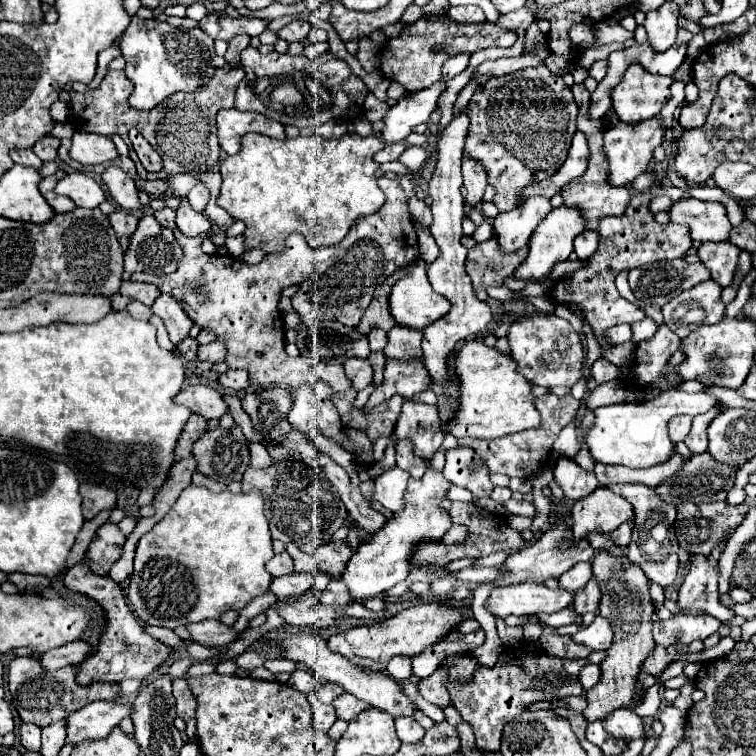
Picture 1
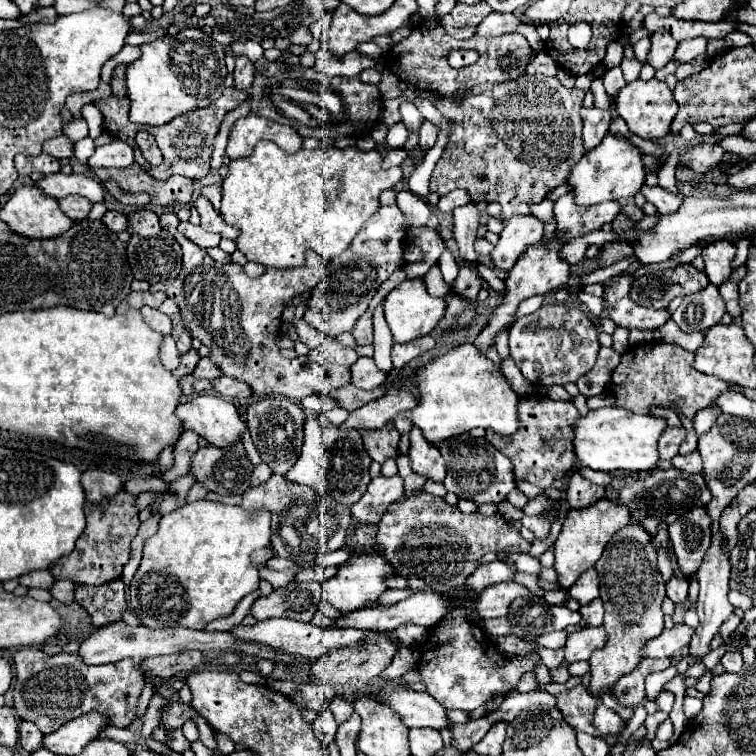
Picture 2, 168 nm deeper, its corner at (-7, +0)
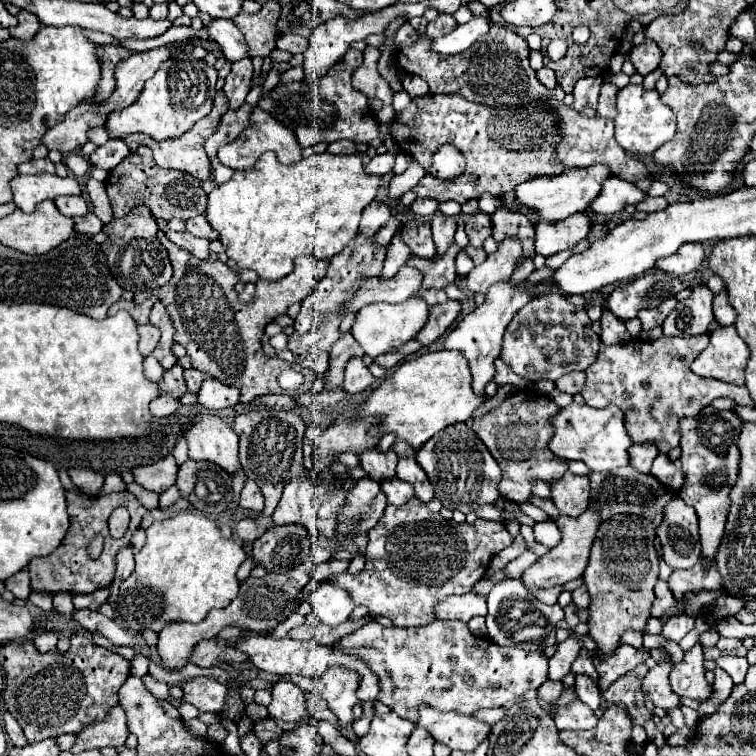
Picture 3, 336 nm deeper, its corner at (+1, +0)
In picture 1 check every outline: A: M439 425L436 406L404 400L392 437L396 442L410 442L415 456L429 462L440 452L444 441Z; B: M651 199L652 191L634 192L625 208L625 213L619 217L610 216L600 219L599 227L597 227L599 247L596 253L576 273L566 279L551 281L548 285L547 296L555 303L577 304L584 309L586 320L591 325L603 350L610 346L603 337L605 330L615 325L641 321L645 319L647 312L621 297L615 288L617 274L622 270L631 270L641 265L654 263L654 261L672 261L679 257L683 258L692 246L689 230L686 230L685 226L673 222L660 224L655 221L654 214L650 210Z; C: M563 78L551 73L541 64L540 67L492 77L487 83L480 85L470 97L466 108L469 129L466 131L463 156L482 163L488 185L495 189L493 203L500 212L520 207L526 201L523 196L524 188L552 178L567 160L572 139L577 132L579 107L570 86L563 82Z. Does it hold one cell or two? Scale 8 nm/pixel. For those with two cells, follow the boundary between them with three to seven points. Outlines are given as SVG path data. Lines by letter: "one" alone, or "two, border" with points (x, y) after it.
A: one
B: one
C: one

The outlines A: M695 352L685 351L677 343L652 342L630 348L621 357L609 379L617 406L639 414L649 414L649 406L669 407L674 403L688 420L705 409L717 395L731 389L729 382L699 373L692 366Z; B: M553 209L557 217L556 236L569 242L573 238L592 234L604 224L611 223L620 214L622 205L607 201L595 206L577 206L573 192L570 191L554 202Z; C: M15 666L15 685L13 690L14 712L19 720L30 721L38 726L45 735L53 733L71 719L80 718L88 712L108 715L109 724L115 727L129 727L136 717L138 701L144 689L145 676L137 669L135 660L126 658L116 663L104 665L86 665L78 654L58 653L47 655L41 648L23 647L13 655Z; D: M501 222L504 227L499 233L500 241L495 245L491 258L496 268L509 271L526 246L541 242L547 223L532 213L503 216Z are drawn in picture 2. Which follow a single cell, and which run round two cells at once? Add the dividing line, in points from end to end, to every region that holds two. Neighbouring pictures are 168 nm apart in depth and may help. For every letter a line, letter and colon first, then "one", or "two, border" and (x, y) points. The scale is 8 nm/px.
A: one
B: one
C: one
D: one

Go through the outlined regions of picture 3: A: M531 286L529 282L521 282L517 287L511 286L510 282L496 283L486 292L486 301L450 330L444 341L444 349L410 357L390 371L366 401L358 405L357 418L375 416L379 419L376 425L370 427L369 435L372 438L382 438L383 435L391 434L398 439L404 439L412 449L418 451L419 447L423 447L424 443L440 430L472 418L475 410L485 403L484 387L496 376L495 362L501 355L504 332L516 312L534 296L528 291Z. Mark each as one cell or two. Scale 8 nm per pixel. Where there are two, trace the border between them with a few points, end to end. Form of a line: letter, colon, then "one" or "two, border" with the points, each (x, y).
A: two, border (444, 349), (454, 348), (463, 356), (471, 375), (472, 388), (484, 397)

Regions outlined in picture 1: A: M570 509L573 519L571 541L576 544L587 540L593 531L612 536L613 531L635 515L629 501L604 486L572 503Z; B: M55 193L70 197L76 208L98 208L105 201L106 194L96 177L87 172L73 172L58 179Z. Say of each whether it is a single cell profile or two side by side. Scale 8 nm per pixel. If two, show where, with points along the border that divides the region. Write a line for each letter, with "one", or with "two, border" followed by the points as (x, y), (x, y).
A: one
B: one

